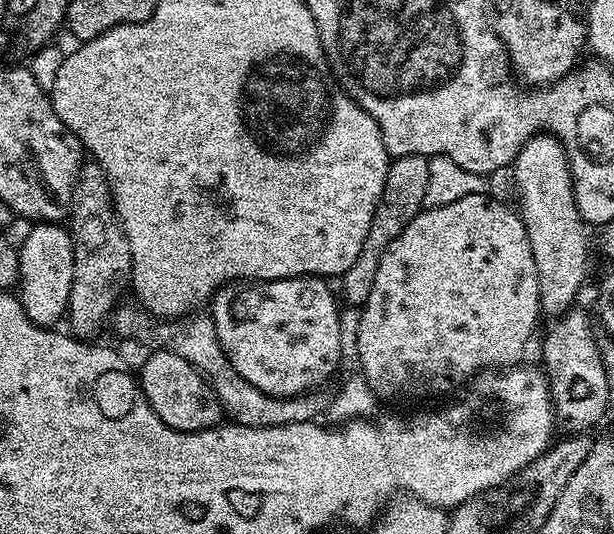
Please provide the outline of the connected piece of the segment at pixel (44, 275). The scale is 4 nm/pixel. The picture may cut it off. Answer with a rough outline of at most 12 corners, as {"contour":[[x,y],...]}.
{"contour":[[66,225],[18,243],[17,297],[35,326],[64,321],[73,288]]}

